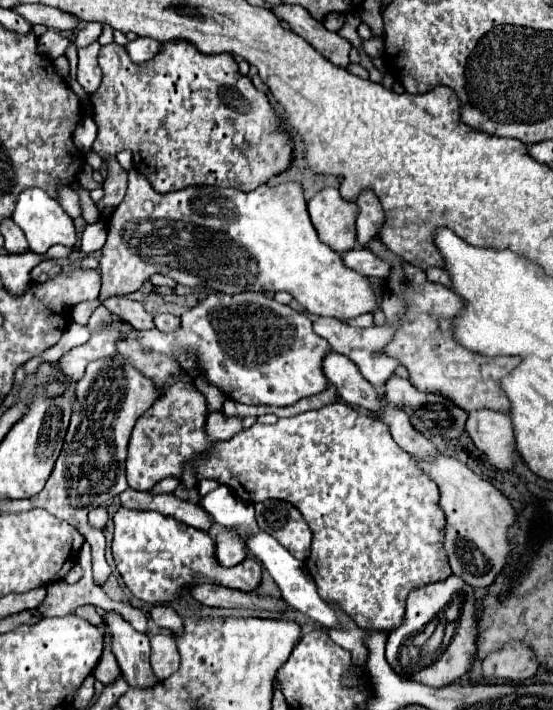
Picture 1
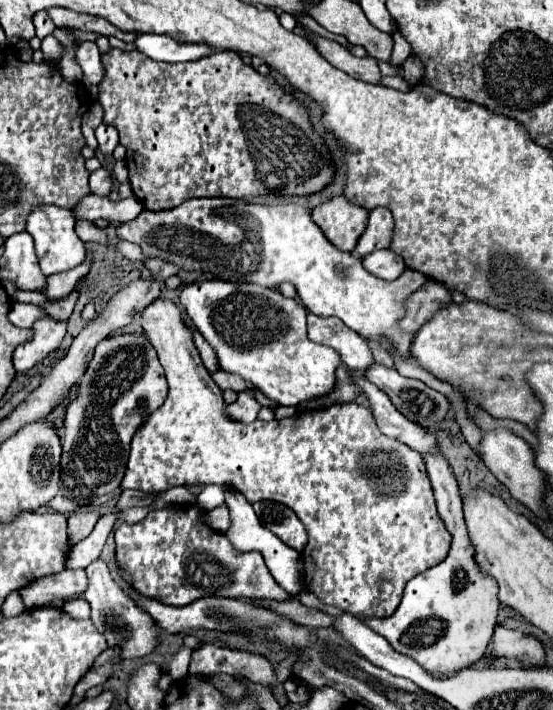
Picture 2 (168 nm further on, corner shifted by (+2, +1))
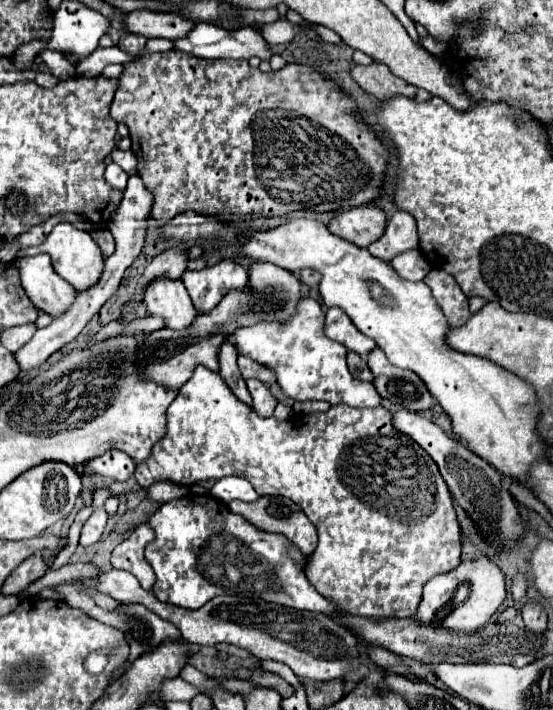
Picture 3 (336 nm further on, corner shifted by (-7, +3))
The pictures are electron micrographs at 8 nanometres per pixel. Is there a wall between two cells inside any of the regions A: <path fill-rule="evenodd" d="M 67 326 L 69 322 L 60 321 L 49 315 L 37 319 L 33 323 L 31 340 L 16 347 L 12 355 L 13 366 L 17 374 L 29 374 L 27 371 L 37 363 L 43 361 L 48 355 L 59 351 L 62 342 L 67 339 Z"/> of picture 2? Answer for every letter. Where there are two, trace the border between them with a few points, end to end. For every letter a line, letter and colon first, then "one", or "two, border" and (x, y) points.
A: one

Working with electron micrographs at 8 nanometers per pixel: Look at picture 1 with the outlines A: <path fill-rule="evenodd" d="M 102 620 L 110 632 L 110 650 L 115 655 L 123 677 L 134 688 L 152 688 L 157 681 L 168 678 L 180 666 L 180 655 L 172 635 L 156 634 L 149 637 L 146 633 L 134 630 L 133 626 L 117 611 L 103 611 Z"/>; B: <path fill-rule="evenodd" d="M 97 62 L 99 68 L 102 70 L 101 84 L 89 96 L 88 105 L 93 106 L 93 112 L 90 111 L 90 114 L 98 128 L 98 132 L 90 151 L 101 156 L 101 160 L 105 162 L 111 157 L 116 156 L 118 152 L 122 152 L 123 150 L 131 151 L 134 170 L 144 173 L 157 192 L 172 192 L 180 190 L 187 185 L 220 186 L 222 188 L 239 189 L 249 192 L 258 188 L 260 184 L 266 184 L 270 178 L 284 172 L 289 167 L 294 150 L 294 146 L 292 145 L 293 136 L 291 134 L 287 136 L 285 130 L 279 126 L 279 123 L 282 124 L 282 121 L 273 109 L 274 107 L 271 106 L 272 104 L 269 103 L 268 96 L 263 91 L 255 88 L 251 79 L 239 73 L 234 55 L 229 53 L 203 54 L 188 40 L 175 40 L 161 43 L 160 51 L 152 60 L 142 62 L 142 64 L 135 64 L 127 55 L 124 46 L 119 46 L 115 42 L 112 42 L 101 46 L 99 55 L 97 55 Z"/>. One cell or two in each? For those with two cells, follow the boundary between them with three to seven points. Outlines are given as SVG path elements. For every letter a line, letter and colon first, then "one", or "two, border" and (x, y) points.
A: two, border (150, 637), (149, 665), (152, 674), (157, 680)
B: one

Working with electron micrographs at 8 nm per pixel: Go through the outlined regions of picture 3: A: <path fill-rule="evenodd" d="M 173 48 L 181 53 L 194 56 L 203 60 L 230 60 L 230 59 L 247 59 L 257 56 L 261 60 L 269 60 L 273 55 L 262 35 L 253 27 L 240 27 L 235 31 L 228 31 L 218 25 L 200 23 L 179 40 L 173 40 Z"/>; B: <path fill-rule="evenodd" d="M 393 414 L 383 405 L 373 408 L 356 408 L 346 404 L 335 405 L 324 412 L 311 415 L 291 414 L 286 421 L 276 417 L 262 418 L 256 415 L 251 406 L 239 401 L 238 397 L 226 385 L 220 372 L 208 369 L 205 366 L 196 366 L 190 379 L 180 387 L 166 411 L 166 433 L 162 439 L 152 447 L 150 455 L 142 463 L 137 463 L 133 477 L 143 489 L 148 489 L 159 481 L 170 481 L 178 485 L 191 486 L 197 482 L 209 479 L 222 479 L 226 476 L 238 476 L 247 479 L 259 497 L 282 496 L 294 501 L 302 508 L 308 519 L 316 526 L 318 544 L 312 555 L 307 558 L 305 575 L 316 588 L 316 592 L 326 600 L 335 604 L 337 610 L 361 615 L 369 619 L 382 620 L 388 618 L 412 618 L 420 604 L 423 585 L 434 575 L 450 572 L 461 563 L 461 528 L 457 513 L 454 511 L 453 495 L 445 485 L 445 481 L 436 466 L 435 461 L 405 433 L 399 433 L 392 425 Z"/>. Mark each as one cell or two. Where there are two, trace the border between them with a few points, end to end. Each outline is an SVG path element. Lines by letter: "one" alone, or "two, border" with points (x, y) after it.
A: one
B: one

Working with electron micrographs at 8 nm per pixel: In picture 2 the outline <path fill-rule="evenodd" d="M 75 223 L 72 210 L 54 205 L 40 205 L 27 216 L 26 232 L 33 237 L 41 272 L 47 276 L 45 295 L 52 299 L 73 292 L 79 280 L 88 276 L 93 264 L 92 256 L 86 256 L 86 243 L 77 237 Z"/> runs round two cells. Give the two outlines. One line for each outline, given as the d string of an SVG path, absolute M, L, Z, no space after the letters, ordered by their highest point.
M40 205L27 216L26 232L33 237L41 272L45 276L70 271L87 258L86 243L77 237L74 229L75 223L76 218L73 216L72 210L54 205Z
M88 256L78 267L70 271L47 276L47 287L45 295L52 299L66 297L73 292L80 279L86 278L93 264L92 256Z

